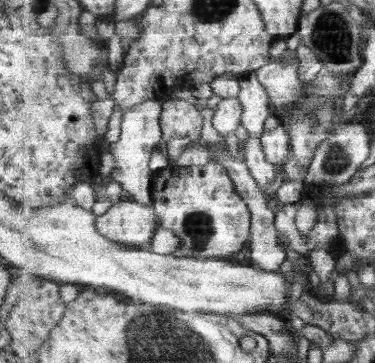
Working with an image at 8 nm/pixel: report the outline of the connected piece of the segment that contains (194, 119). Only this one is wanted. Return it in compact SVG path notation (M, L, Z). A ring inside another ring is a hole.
M165 98L160 117L163 140L187 137L199 141L205 117L189 100Z

